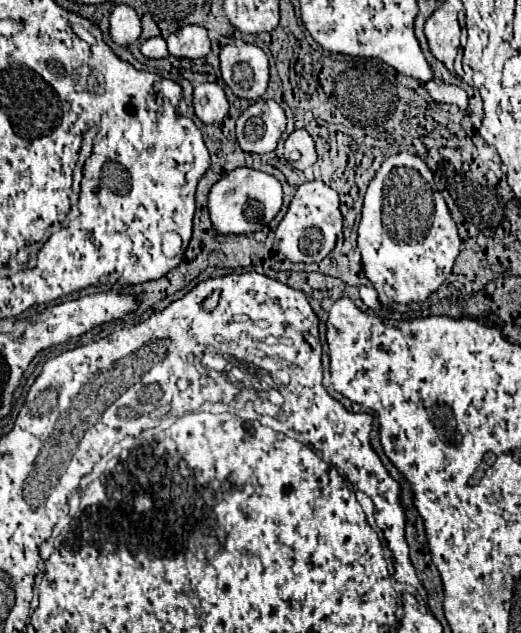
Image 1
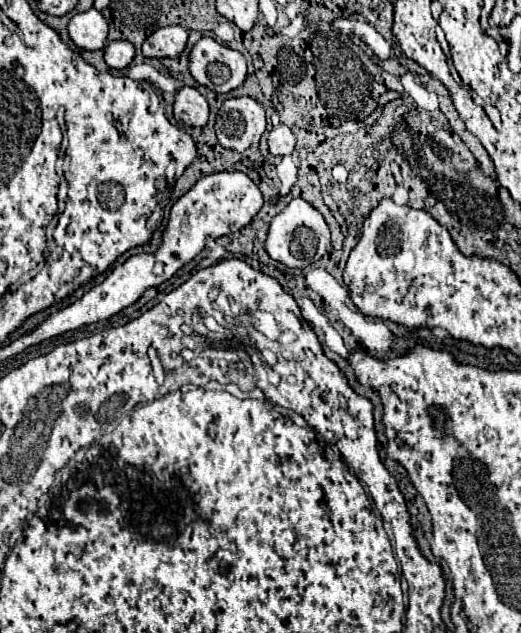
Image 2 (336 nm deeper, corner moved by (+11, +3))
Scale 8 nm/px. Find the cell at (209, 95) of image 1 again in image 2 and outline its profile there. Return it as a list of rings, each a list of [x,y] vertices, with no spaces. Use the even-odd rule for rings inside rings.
[[[183,87],[175,95],[175,119],[189,127],[203,127],[209,119],[209,103],[195,87]]]

